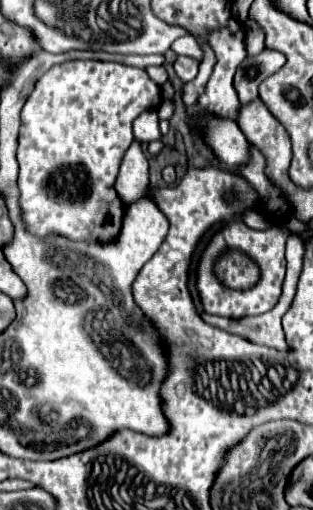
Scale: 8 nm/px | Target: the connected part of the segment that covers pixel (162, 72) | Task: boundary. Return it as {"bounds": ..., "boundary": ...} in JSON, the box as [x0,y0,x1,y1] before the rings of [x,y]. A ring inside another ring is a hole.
{"bounds":[146,66,168,86],"boundary":[[[150,66],[146,68],[146,72],[159,86],[162,86],[168,80],[168,75],[164,66]]]}

